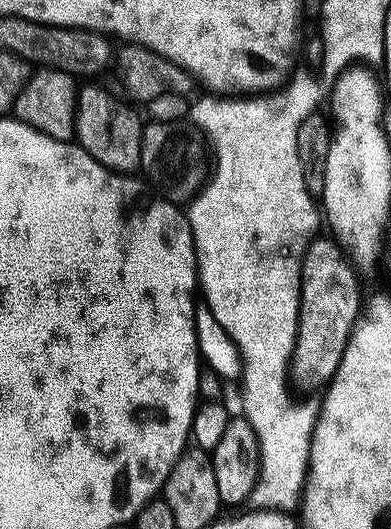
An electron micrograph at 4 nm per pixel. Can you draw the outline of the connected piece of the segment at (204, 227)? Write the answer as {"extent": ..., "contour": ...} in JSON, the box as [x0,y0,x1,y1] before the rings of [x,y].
{"extent":[188,94,320,510],"contour":[[[206,94],[196,99],[190,105],[189,119],[194,120],[193,127],[199,133],[206,132],[210,144],[214,147],[214,156],[218,161],[212,164],[212,175],[201,185],[200,191],[189,201],[188,219],[190,229],[194,235],[194,252],[198,255],[198,279],[200,281],[200,292],[204,295],[204,302],[210,308],[210,313],[224,326],[226,333],[232,338],[232,342],[238,347],[238,353],[242,356],[242,404],[246,407],[244,418],[256,430],[258,439],[258,451],[260,453],[260,471],[258,481],[252,490],[249,503],[258,510],[294,510],[299,507],[304,495],[306,478],[310,466],[310,440],[314,437],[314,424],[318,421],[318,408],[310,404],[294,404],[290,397],[290,388],[286,385],[286,372],[291,371],[294,359],[294,344],[298,341],[298,303],[300,302],[300,290],[302,289],[302,255],[306,253],[306,247],[310,245],[315,235],[314,227],[320,220],[320,212],[316,207],[315,197],[304,186],[304,174],[300,166],[300,158],[296,154],[296,130],[297,123],[292,119],[282,120],[282,111],[286,104],[282,100],[265,100],[262,94],[246,94],[242,100],[222,100],[221,95]]]}

